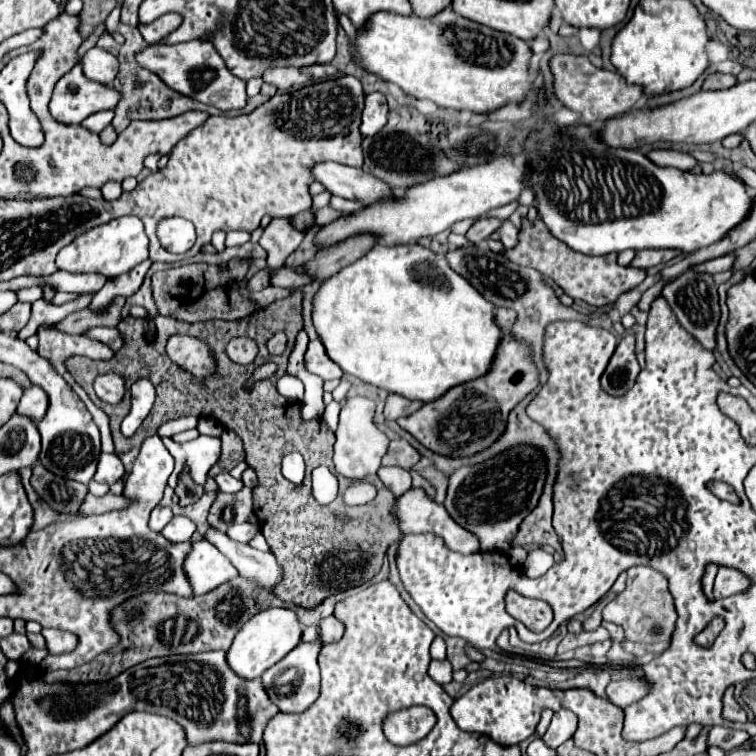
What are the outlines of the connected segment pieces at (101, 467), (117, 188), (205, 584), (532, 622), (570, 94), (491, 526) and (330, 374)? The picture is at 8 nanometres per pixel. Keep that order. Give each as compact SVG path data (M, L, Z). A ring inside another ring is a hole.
M101 453L99 465L97 465L97 473L95 473L95 481L99 483L107 483L113 485L117 479L121 479L125 475L123 463L117 455L109 455L109 453Z
M107 181L107 183L101 187L101 195L103 195L105 199L117 199L122 193L121 181Z
M207 539L191 545L189 555L185 557L185 575L189 575L189 585L195 595L203 595L237 575L237 569L229 559L225 559L225 555L221 555L221 551Z
M513 591L507 593L507 611L509 615L519 619L535 633L543 631L553 621L553 611L549 605L545 605L539 599L521 597L519 593L513 593Z
M557 53L549 61L553 73L553 95L571 111L581 115L581 123L601 125L607 119L619 117L635 107L635 103L643 97L641 87L627 85L625 79L617 71L605 71L591 65L589 57L573 55L573 53Z
M515 445L503 453L477 463L459 467L449 481L445 509L465 529L481 541L481 551L509 551L521 521L537 507L547 477L547 463L537 447Z
M321 339L309 341L307 353L305 353L305 367L307 367L307 371L323 377L325 381L329 381L329 379L341 379L343 377L341 367L337 363L333 363L325 355L325 347L323 347Z

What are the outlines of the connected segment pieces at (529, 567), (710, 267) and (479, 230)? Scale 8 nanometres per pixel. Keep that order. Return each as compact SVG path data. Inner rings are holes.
M533 549L527 553L527 561L523 563L523 569L527 577L535 579L541 577L545 571L549 571L553 565L553 555L545 553L543 549Z
M723 255L723 257L715 257L715 259L709 259L709 261L703 261L699 265L693 265L689 267L691 271L697 271L697 273L709 273L709 275L715 275L715 273L721 273L721 271L729 271L731 265L733 265L733 255Z
M479 219L479 221L467 231L467 239L477 245L477 243L489 239L489 235L495 233L495 231L501 227L501 223L503 223L501 219Z

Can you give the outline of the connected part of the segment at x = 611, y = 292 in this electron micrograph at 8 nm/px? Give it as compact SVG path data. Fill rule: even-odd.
M523 219L523 229L519 233L519 245L513 249L507 249L505 253L513 263L523 265L523 267L533 267L541 271L545 277L551 277L565 291L565 295L573 299L581 299L593 307L605 307L609 303L615 303L619 295L635 289L645 279L643 269L619 267L617 253L589 257L589 255L571 251L565 243L561 243L549 233L549 229L545 227L541 219L537 219L535 223L529 223L527 219Z

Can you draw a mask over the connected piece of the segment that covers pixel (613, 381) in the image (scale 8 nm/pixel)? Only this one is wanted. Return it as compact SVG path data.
M627 335L619 341L607 371L601 375L601 387L609 395L625 395L633 387L639 371L641 367L635 359L635 337Z

